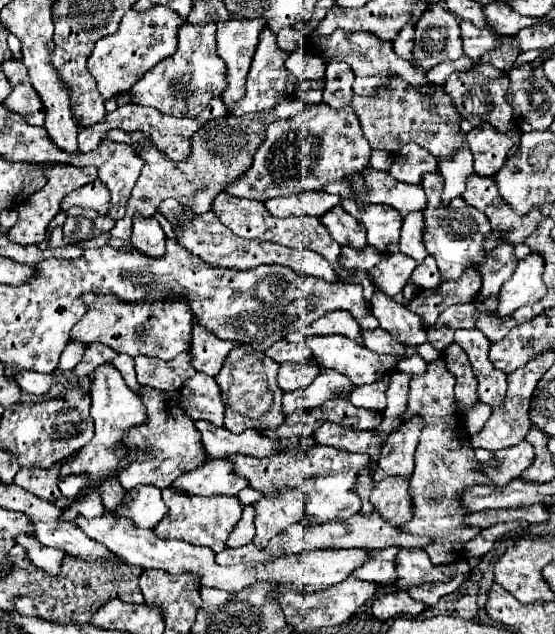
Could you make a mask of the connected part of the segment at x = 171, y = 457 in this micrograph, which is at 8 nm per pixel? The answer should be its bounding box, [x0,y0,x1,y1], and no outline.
[117,386,205,490]

